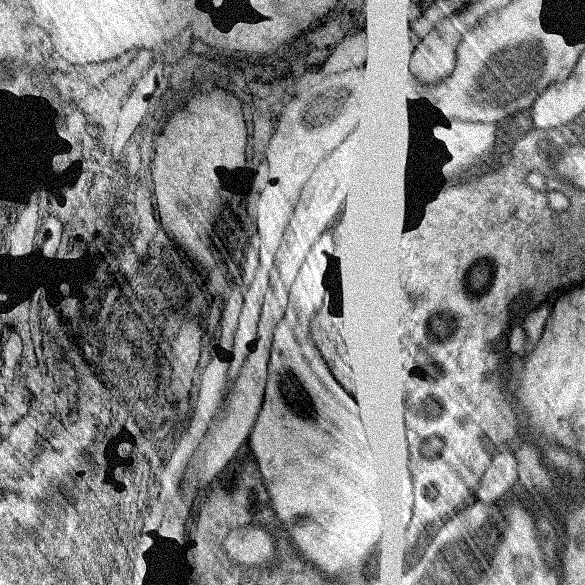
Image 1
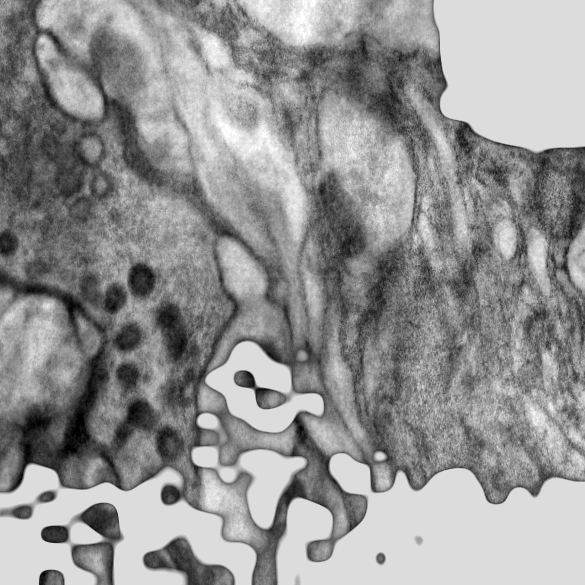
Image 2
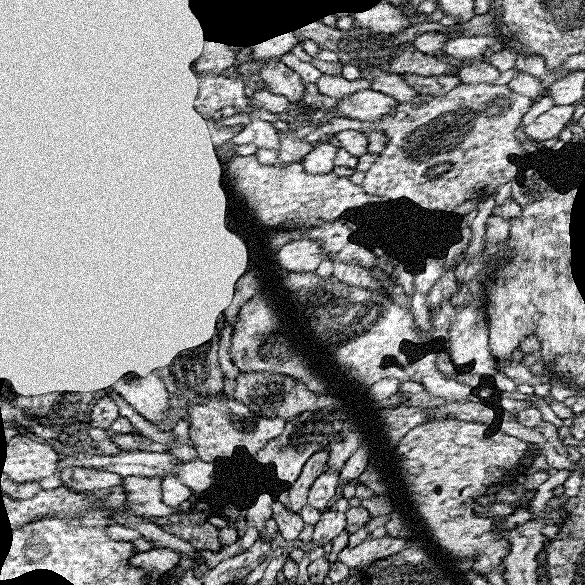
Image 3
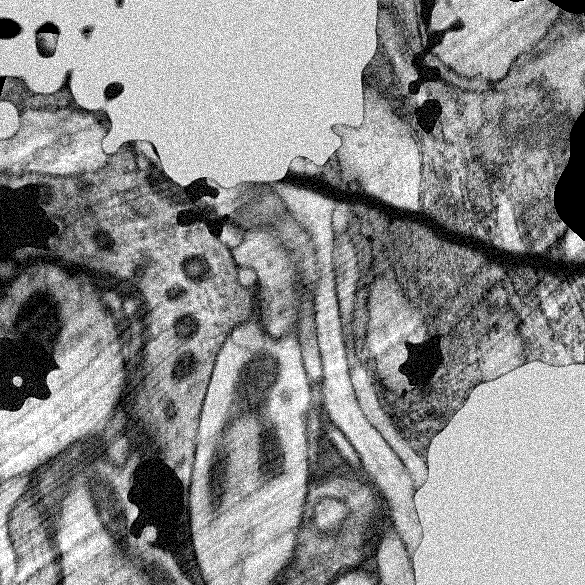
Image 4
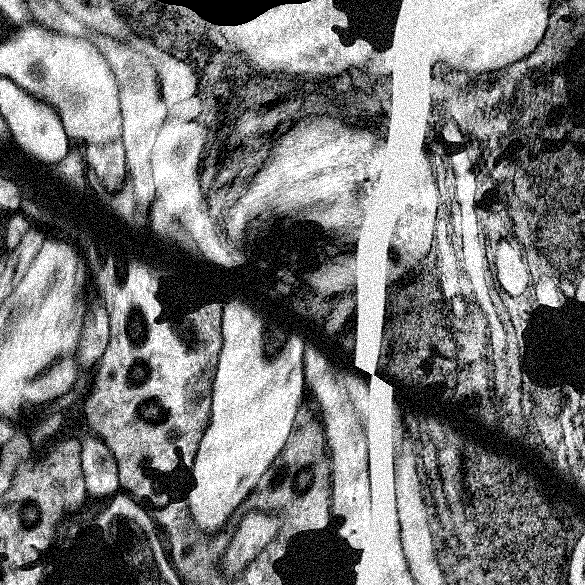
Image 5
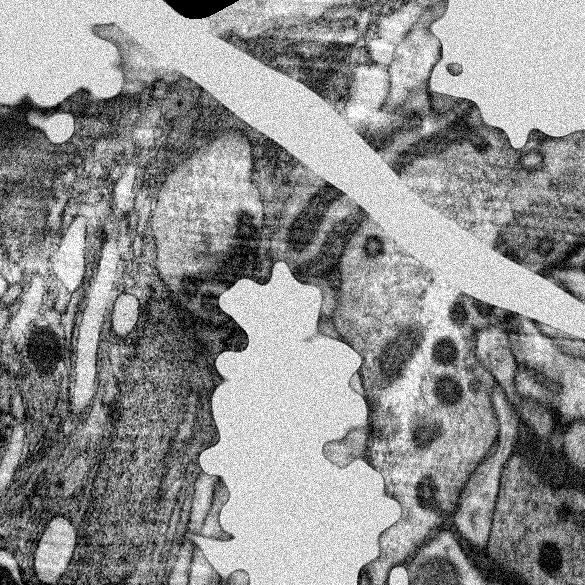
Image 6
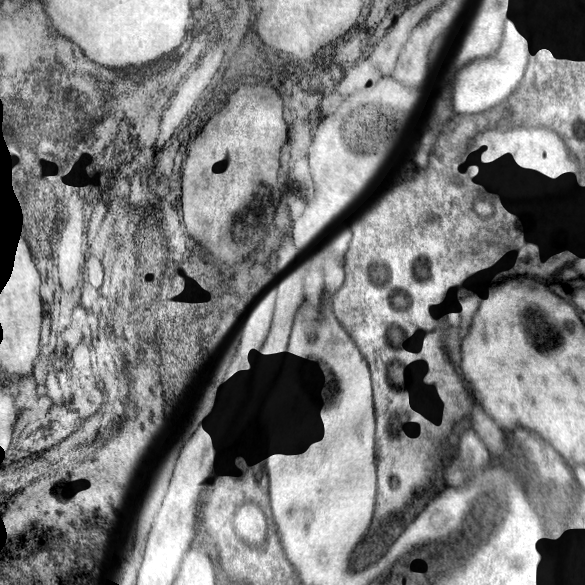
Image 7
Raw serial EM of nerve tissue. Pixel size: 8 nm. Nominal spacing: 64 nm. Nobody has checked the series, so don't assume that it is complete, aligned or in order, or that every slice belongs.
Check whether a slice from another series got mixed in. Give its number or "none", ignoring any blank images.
3

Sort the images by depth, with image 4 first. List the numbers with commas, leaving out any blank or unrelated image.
4, 7, 1, 2, 5, 6

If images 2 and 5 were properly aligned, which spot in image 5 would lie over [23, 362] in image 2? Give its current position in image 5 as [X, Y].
[26, 361]

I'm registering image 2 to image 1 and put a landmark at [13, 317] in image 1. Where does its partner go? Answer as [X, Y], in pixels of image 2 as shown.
[538, 306]

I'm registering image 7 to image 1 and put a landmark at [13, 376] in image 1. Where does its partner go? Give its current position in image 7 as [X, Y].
[79, 387]

